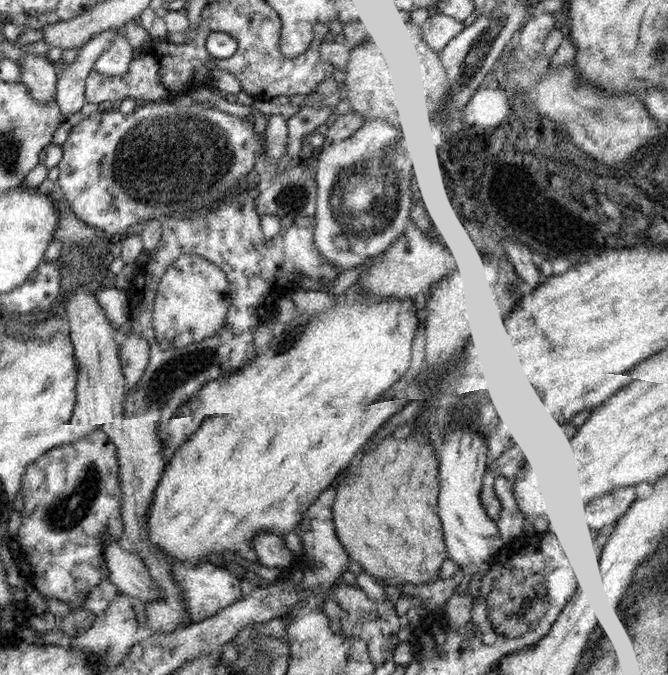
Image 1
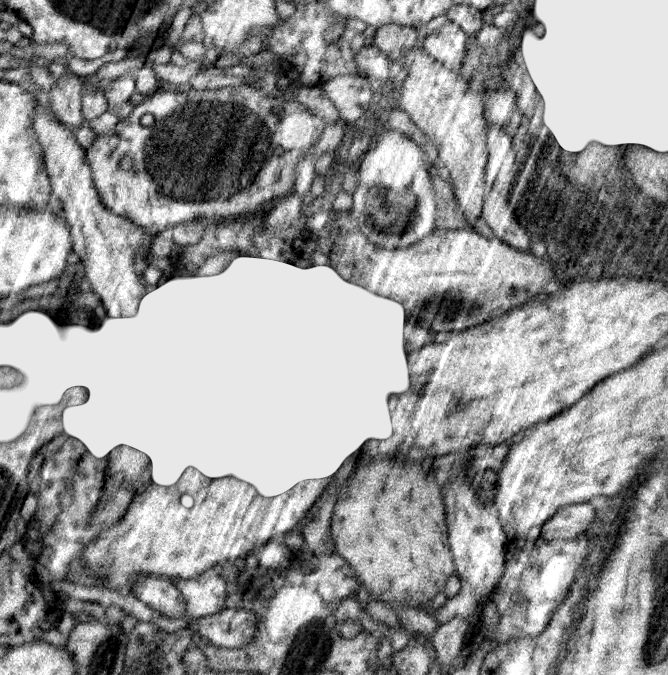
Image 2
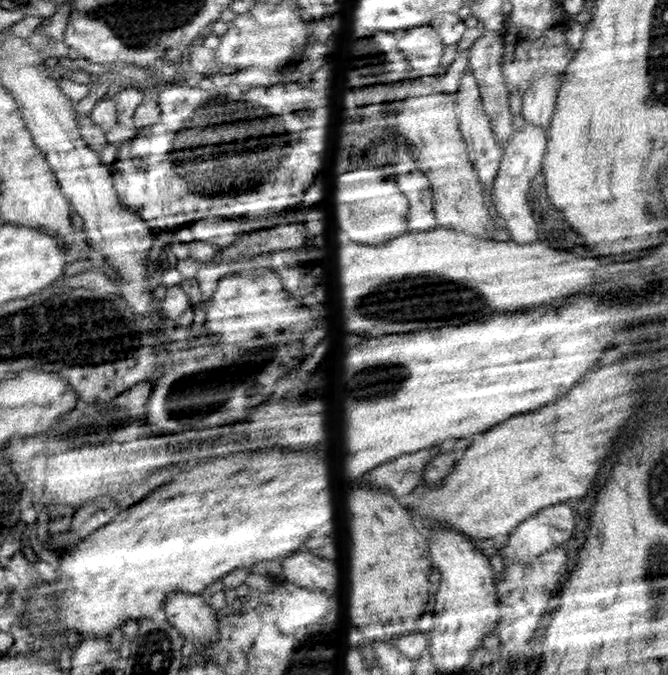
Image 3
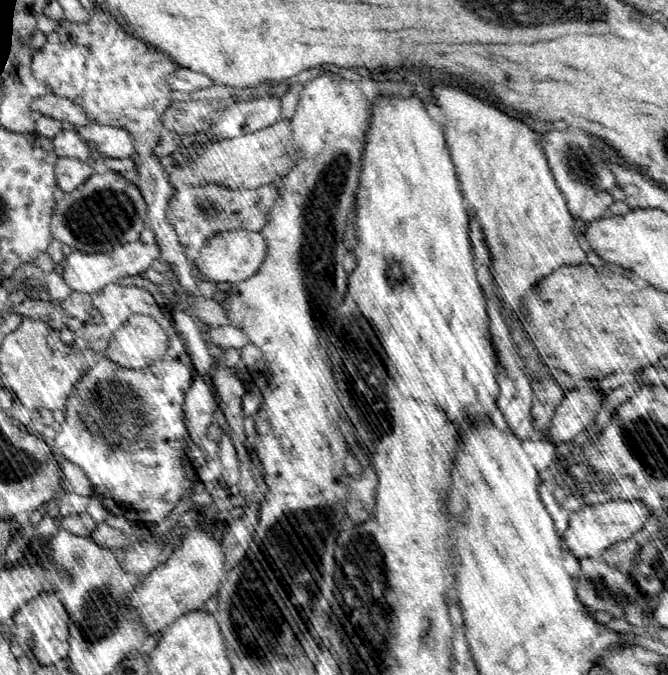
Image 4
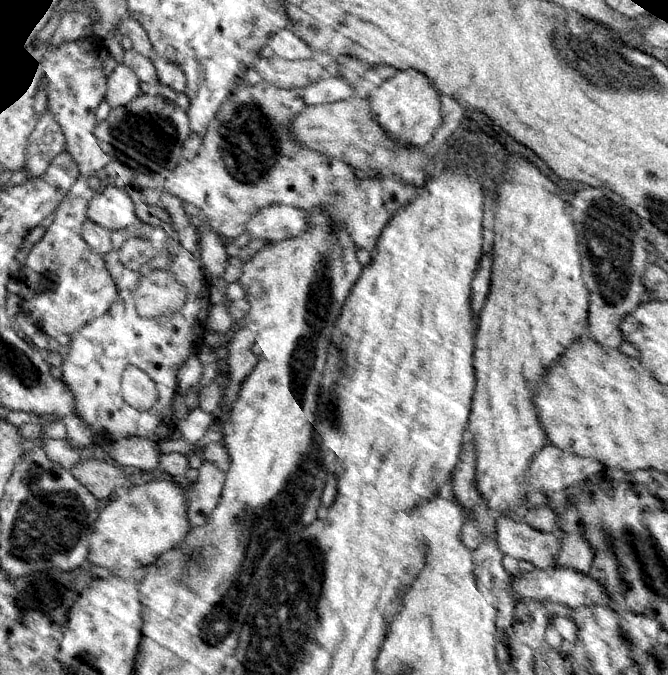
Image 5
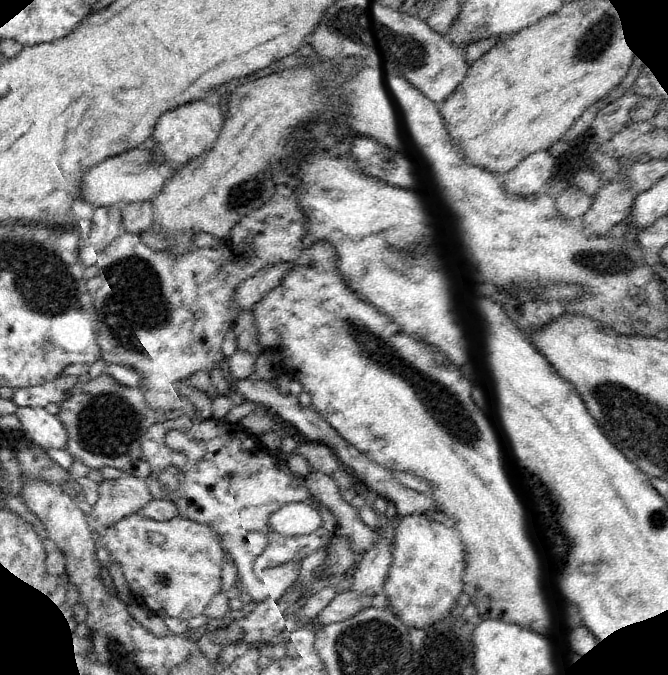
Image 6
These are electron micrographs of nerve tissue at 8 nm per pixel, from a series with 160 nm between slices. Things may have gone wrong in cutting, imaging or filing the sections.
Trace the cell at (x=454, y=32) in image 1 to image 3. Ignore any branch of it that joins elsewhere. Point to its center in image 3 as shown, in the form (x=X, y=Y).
(x=421, y=44)

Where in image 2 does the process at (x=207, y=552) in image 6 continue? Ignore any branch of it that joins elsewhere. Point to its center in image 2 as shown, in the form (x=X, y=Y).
(x=244, y=13)

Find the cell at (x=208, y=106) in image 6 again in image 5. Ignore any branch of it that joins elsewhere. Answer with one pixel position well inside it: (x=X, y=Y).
(x=408, y=106)

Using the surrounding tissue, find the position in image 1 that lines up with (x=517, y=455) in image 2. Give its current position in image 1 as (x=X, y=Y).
(x=514, y=462)

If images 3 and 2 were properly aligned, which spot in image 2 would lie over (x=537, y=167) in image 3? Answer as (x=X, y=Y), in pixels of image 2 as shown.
(x=549, y=168)

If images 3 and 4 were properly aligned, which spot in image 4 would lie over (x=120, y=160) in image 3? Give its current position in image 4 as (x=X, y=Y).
(x=111, y=519)

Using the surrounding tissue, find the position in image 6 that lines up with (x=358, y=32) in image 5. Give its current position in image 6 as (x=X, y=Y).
(x=91, y=162)

